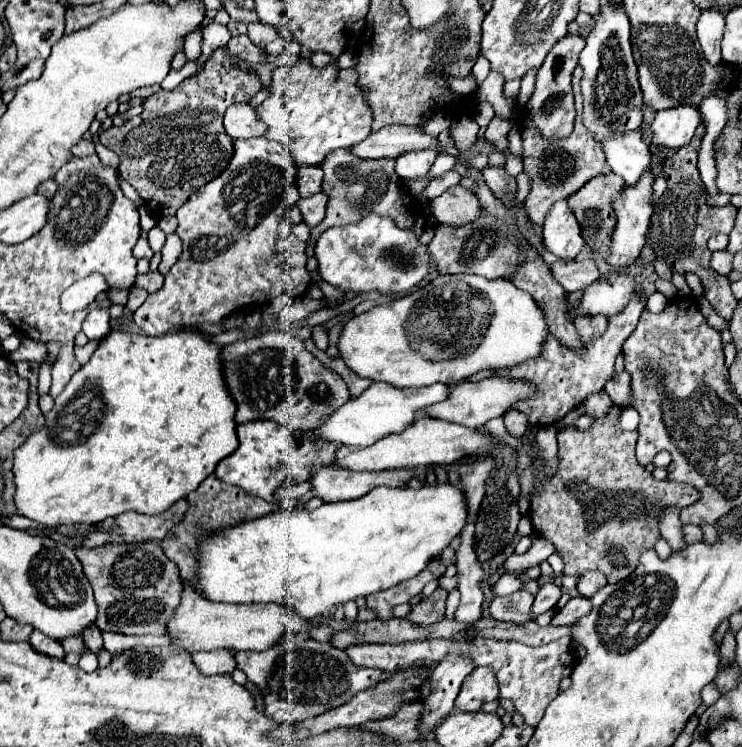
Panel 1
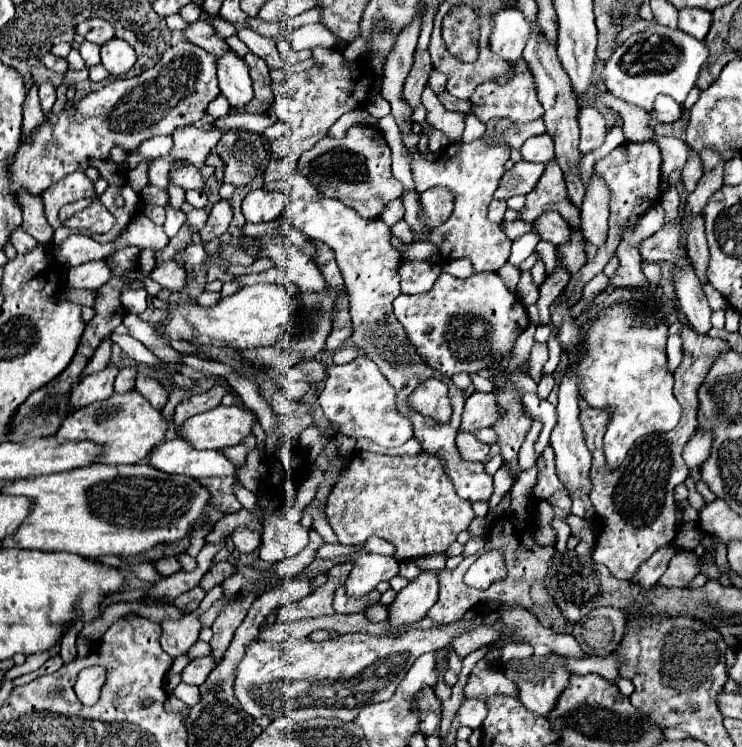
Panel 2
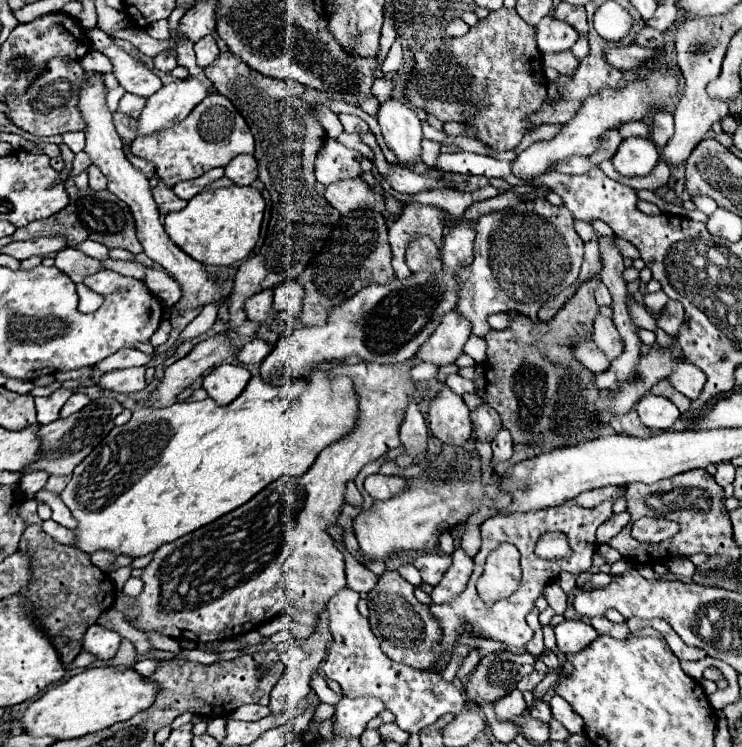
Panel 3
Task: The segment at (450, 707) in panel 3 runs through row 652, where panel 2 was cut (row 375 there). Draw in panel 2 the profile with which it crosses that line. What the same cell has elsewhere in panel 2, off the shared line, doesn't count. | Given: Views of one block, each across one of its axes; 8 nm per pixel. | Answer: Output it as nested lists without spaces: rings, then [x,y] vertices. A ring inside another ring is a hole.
[[[360,354],[352,362],[342,366],[328,366],[326,386],[320,392],[318,402],[324,410],[324,416],[330,422],[338,424],[338,430],[344,436],[364,436],[384,448],[402,446],[406,440],[412,438],[410,420],[404,418],[396,408],[396,390],[366,354]]]

